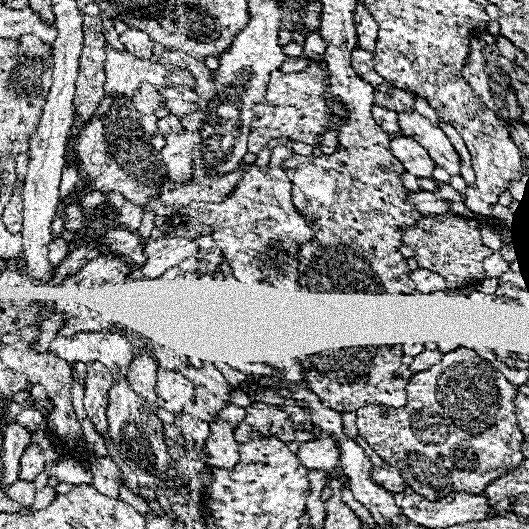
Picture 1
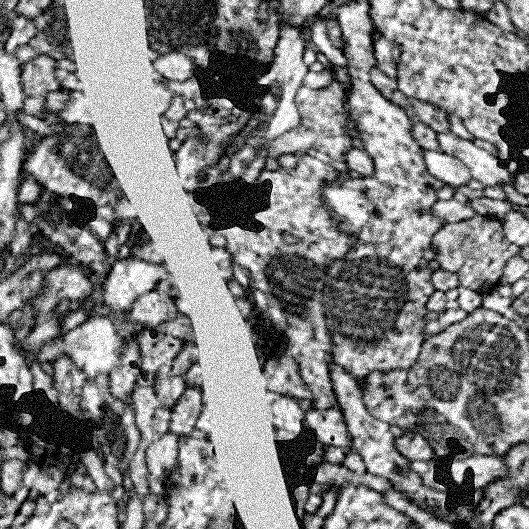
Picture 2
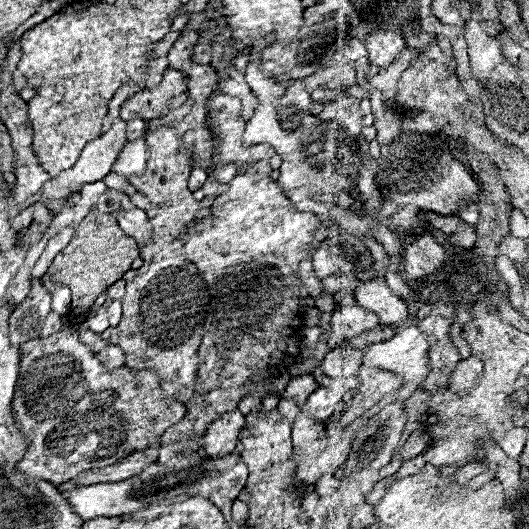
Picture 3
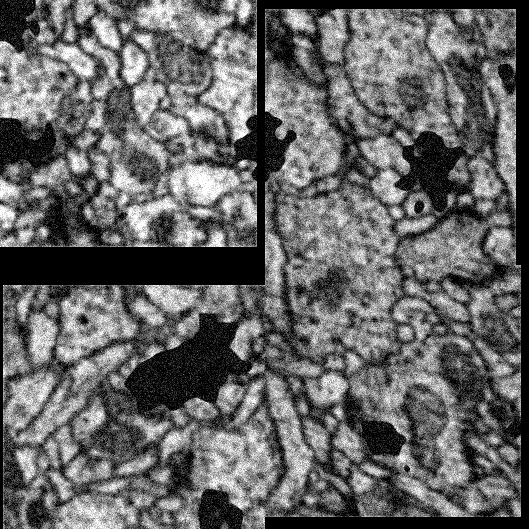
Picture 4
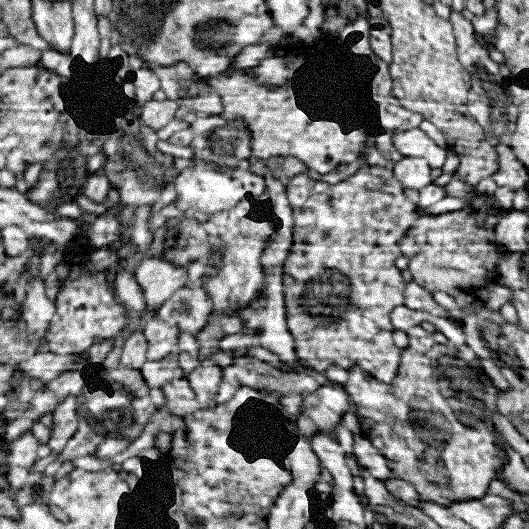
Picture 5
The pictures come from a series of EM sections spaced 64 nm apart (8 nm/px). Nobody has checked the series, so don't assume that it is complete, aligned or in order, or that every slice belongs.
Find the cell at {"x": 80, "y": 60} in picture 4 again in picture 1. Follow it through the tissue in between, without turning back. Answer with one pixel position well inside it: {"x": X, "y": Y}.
{"x": 124, "y": 72}

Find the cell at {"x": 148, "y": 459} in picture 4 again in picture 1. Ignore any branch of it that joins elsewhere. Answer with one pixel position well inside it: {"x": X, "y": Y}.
{"x": 106, "y": 475}

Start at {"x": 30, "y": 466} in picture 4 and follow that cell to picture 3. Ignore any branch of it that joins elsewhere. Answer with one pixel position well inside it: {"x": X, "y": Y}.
{"x": 513, "y": 442}

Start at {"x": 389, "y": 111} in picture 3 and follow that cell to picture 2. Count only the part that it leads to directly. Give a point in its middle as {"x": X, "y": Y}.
{"x": 170, "y": 128}

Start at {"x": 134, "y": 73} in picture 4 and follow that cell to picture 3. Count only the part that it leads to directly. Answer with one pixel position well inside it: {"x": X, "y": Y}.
{"x": 382, "y": 46}

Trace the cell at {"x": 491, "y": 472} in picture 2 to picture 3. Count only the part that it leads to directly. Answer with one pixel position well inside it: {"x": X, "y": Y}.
{"x": 192, "y": 476}

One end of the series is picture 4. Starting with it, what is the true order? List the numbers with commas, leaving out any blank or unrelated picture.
4, 5, 1, 2, 3

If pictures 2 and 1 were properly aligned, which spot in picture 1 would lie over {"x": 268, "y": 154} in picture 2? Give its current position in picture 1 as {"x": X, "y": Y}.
{"x": 245, "y": 143}

